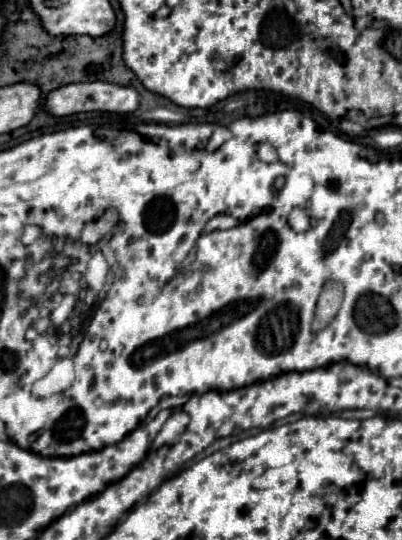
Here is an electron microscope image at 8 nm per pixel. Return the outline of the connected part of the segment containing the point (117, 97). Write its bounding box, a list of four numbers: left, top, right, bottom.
[45,82,139,118]

